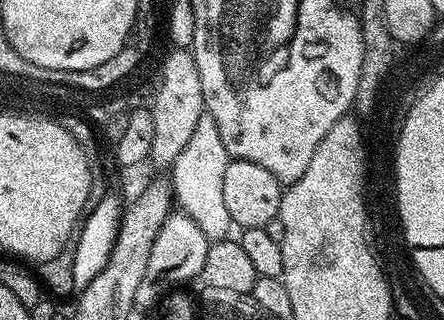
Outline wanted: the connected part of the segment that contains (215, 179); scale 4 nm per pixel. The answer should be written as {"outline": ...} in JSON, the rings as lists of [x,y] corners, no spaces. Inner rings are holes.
{"outline":[[[206,114],[197,122],[193,130],[193,138],[189,138],[189,146],[181,150],[175,163],[169,169],[169,183],[173,200],[181,207],[182,215],[193,218],[197,226],[207,236],[208,241],[226,240],[232,235],[233,225],[229,218],[229,210],[225,210],[225,197],[222,196],[225,179],[225,166],[229,162],[225,142],[221,142],[221,130],[217,130],[217,122]]]}

